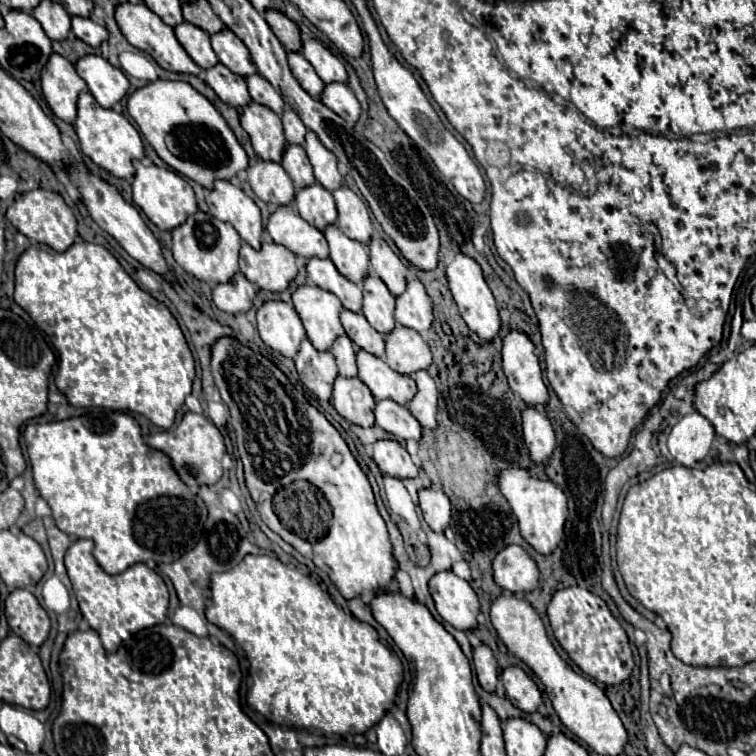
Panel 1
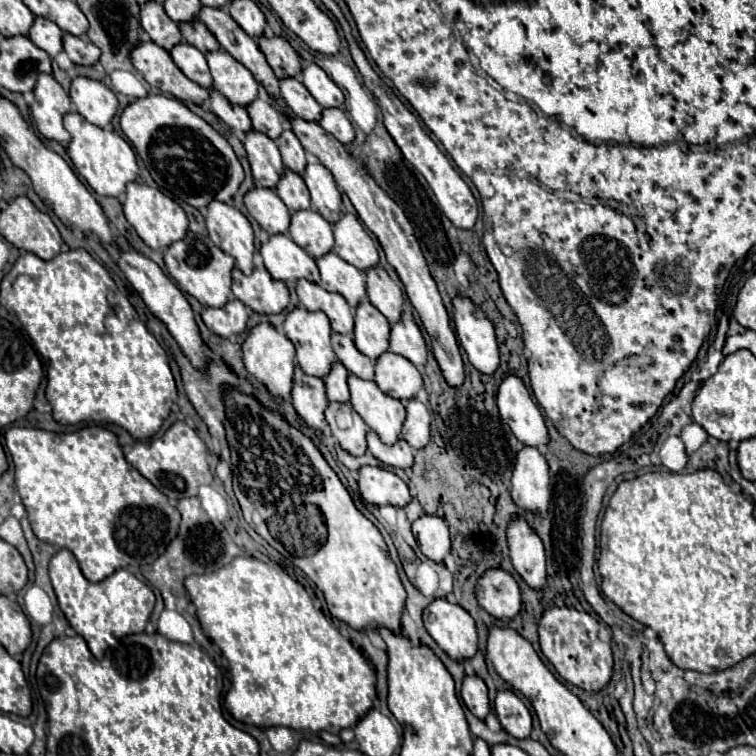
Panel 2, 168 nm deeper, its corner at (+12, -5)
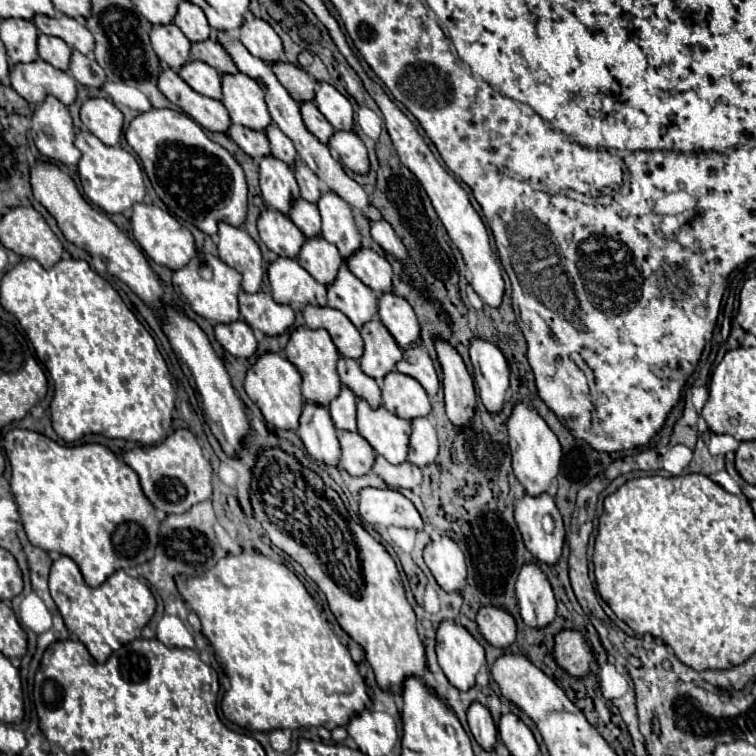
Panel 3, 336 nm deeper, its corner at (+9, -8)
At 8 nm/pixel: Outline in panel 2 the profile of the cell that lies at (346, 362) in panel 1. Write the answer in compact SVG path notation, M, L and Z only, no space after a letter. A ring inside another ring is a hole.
M336 363L334 369L330 371L330 375L324 379L326 385L326 395L330 403L348 403L350 401L350 393L348 393L348 369L344 369L344 365Z

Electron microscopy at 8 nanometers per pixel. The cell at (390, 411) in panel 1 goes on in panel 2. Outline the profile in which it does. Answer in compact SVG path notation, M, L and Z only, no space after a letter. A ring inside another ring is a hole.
M368 431L368 451L386 467L394 467L394 469L410 469L414 465L414 457L412 457L412 449L410 445L400 439L396 445L388 447L384 445L376 433Z

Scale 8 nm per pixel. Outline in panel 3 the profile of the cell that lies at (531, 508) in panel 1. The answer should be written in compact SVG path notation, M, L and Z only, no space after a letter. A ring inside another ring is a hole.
M525 562L521 566L515 590L525 624L541 628L555 618L557 604L553 588L537 562Z

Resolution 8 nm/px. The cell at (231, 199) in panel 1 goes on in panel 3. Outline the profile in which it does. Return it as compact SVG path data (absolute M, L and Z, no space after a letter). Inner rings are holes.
M219 222L219 258L243 274L243 290L259 292L263 280L263 258L257 242L243 226Z

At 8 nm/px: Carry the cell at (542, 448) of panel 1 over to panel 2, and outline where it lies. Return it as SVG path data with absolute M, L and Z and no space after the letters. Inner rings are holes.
M522 447L512 473L512 501L536 515L546 515L550 505L550 475L548 463L536 447Z

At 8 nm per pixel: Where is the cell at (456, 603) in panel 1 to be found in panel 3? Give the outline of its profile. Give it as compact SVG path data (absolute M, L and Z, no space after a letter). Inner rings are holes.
M443 620L437 628L437 658L449 682L467 690L475 684L475 676L485 664L483 646L471 636L465 626Z

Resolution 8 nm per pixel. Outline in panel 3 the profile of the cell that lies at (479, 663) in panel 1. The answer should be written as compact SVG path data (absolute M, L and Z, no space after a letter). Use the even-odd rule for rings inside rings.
M473 702L467 710L467 722L469 722L469 728L471 728L475 740L485 750L491 750L493 744L497 742L497 726L491 718L489 708L483 706L481 702Z

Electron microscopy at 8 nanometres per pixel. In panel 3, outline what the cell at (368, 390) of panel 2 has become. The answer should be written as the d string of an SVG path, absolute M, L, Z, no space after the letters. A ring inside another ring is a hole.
M357 398L357 430L391 464L405 462L411 434L409 420L395 416L385 406L371 408L365 398Z

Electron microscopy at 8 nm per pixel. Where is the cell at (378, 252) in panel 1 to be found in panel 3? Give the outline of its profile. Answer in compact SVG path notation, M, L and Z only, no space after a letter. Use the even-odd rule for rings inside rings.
M391 292L379 294L379 318L401 348L419 340L419 322L409 302Z

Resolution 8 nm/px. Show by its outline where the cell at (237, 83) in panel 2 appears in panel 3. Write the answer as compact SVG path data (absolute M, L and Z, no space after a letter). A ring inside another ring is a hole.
M223 74L223 104L235 124L251 130L265 130L271 124L271 116L265 106L265 92L247 74Z

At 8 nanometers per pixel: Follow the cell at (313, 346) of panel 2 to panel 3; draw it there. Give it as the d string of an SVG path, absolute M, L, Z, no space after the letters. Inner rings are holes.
M307 326L295 328L289 336L287 346L285 346L285 356L297 366L297 370L303 378L301 392L307 402L317 402L317 404L327 406L339 394L339 388L341 388L339 374L337 374L339 352L325 328L317 328L317 330L311 330Z

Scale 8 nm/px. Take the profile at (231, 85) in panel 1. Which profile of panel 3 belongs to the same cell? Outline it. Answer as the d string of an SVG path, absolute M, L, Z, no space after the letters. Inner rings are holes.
M231 124L229 126L229 136L245 150L245 154L249 154L251 158L261 158L271 154L269 150L269 140L265 136L265 132L257 132L251 128L243 128L241 124Z

